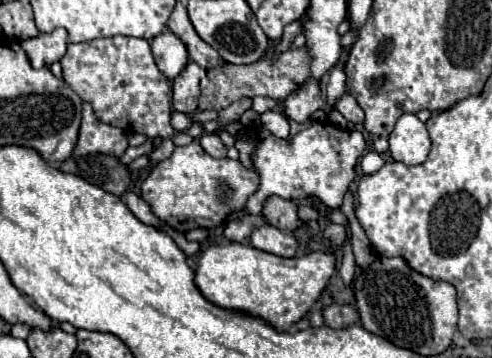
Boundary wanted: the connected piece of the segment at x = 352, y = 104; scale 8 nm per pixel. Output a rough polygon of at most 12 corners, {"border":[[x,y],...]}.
{"border":[[345,94],[337,110],[353,124],[365,122],[361,106]]}

